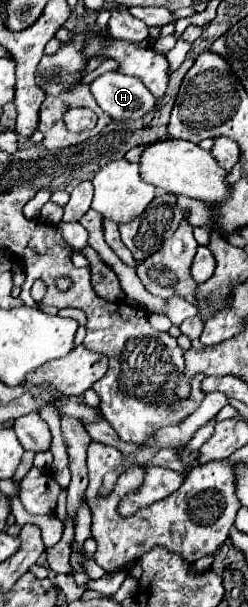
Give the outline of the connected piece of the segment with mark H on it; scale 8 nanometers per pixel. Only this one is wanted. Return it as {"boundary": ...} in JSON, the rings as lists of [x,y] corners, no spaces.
{"boundary":[[[116,70],[106,72],[102,76],[98,76],[96,80],[90,82],[90,92],[94,96],[94,100],[98,102],[98,106],[110,114],[112,118],[140,118],[146,112],[150,112],[156,104],[156,98],[146,90],[146,86],[134,78],[134,76],[124,76]]]}

